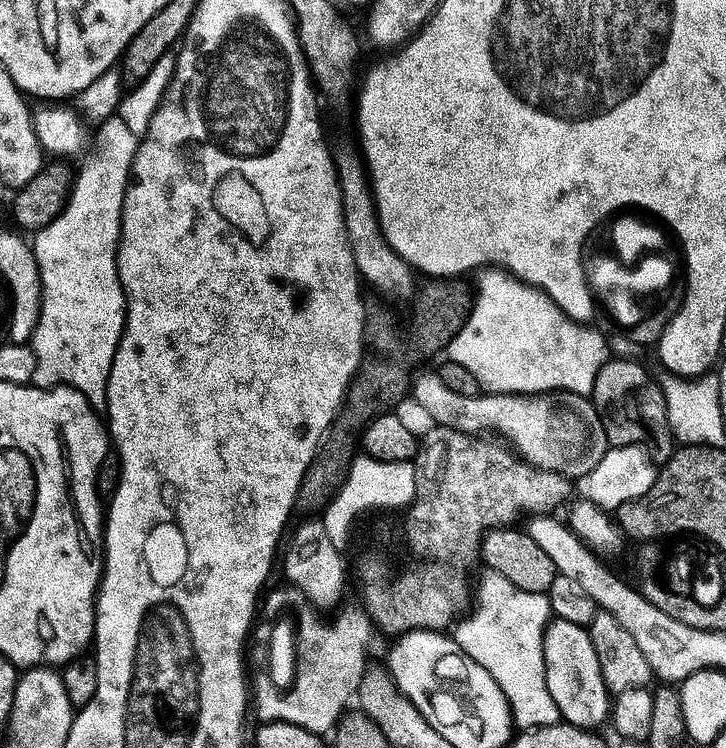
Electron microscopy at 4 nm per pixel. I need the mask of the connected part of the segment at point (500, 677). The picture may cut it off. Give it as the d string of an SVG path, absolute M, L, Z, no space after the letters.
M496 576L494 582L496 584L488 584L481 590L476 613L455 625L456 645L496 679L521 729L552 728L561 723L562 717L554 698L543 690L538 659L544 649L545 632L554 616L547 595L525 594L504 576Z

